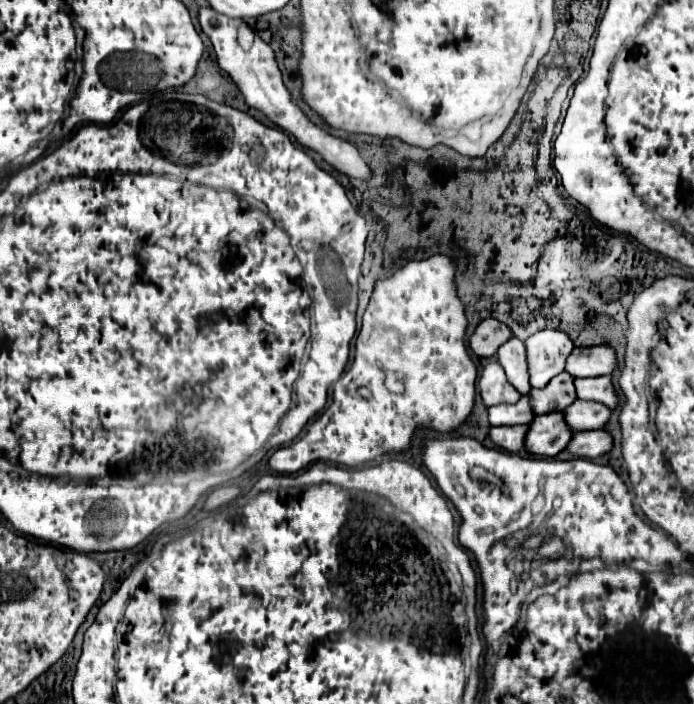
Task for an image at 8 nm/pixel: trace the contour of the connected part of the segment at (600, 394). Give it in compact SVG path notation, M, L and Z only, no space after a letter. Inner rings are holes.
M596 376L596 378L576 378L574 380L576 396L580 400L594 400L608 408L614 408L618 404L618 396L614 394L614 388L610 384L610 376Z

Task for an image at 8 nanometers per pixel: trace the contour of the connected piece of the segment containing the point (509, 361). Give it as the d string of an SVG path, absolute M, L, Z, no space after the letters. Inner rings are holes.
M510 338L510 342L504 342L504 346L500 346L500 350L496 352L496 360L504 368L508 382L520 394L526 394L530 390L530 384L528 384L524 342L518 340L518 338Z

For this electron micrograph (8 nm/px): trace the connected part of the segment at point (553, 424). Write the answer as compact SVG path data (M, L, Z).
M550 412L544 416L534 416L534 420L528 424L524 448L528 454L552 458L564 450L570 438L572 430L564 424L562 414Z

